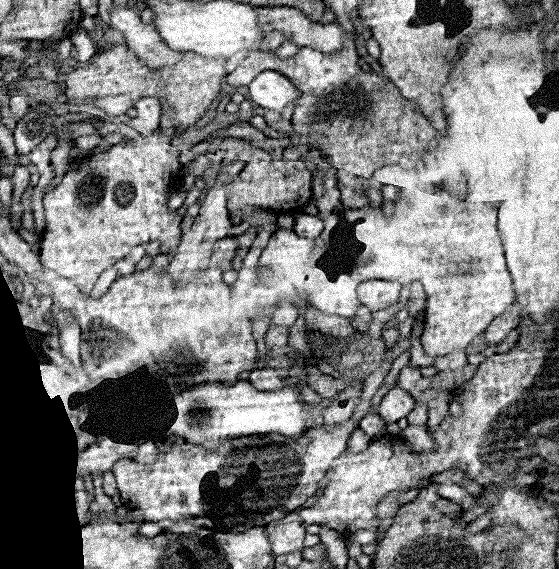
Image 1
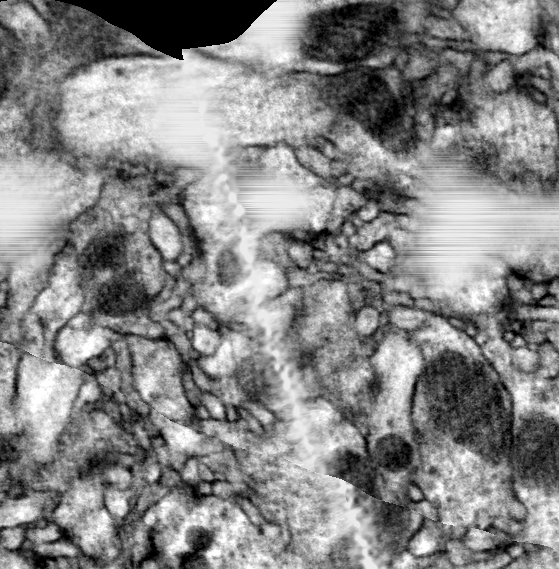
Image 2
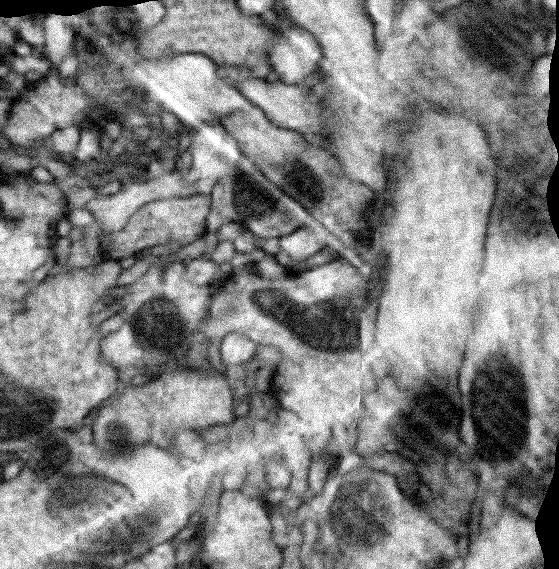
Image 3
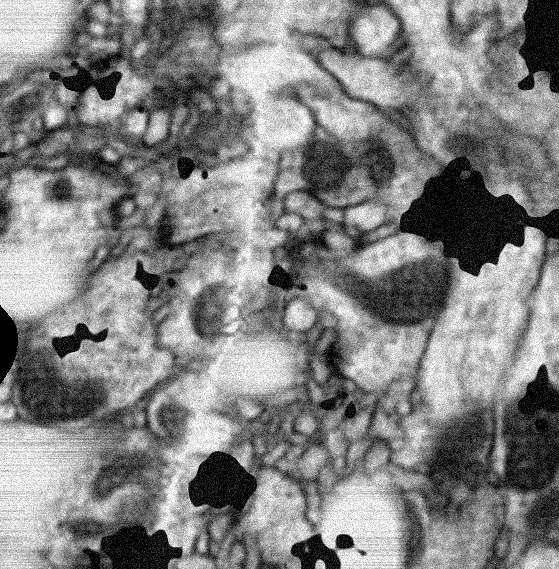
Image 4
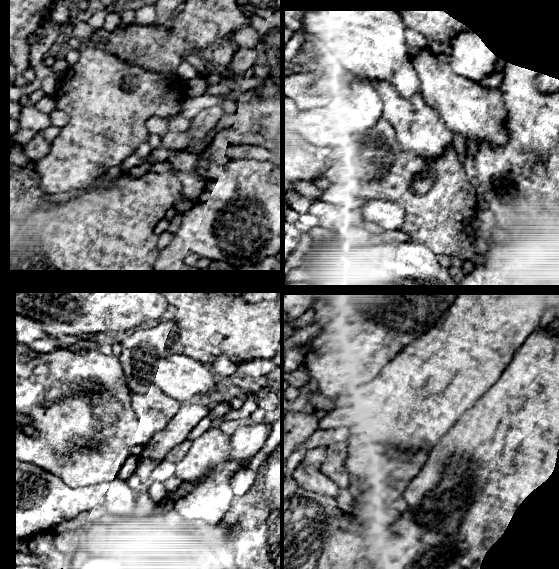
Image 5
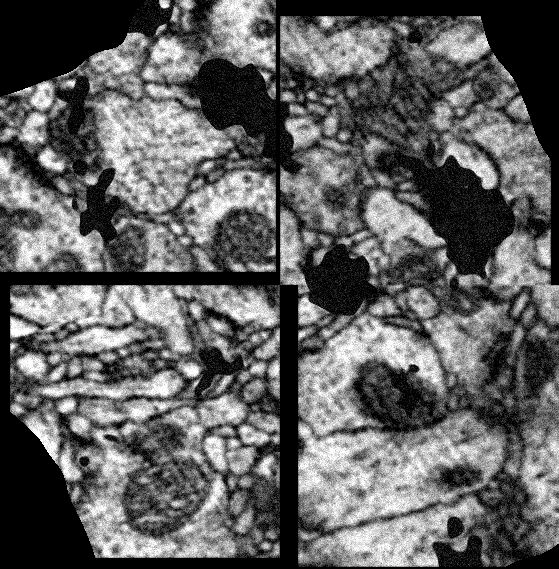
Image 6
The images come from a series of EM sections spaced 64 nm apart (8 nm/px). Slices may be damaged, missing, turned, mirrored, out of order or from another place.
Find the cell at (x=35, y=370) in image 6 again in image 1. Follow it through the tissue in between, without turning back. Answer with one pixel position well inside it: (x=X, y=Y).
(x=287, y=535)

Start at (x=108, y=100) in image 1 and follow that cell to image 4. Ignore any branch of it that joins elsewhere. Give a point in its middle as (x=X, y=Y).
(x=136, y=121)

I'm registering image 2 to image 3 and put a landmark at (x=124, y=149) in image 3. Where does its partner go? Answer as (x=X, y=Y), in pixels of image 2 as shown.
(x=118, y=436)

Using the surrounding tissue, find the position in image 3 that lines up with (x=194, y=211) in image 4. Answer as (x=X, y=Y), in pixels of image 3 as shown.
(x=130, y=226)

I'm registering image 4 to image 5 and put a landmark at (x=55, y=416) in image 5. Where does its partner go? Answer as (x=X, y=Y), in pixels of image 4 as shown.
(x=112, y=504)

